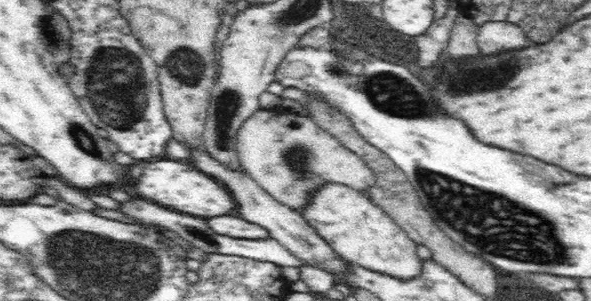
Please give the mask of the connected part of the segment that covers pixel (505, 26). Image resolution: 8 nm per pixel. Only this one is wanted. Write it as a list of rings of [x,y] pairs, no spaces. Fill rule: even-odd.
[[[491,20],[479,25],[478,43],[480,53],[493,56],[498,52],[509,52],[510,50],[533,46],[533,41],[526,35],[524,30],[514,20]]]

